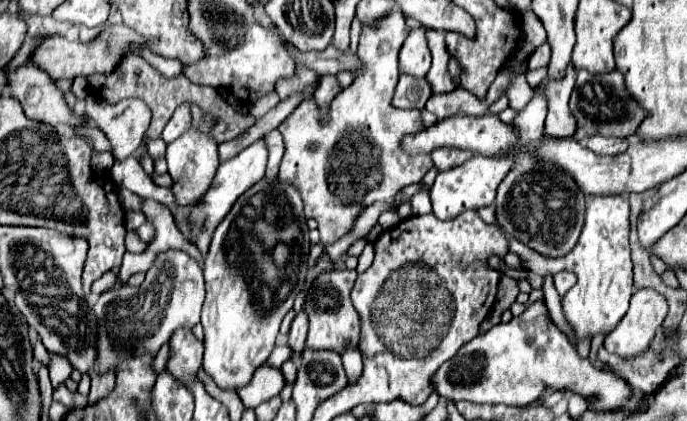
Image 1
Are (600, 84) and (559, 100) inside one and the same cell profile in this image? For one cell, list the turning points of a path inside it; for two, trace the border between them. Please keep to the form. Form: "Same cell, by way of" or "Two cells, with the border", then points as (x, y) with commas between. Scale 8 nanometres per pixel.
Two cells, with the border (573, 139), (577, 130), (577, 122), (571, 110), (571, 96), (576, 83), (576, 72)

